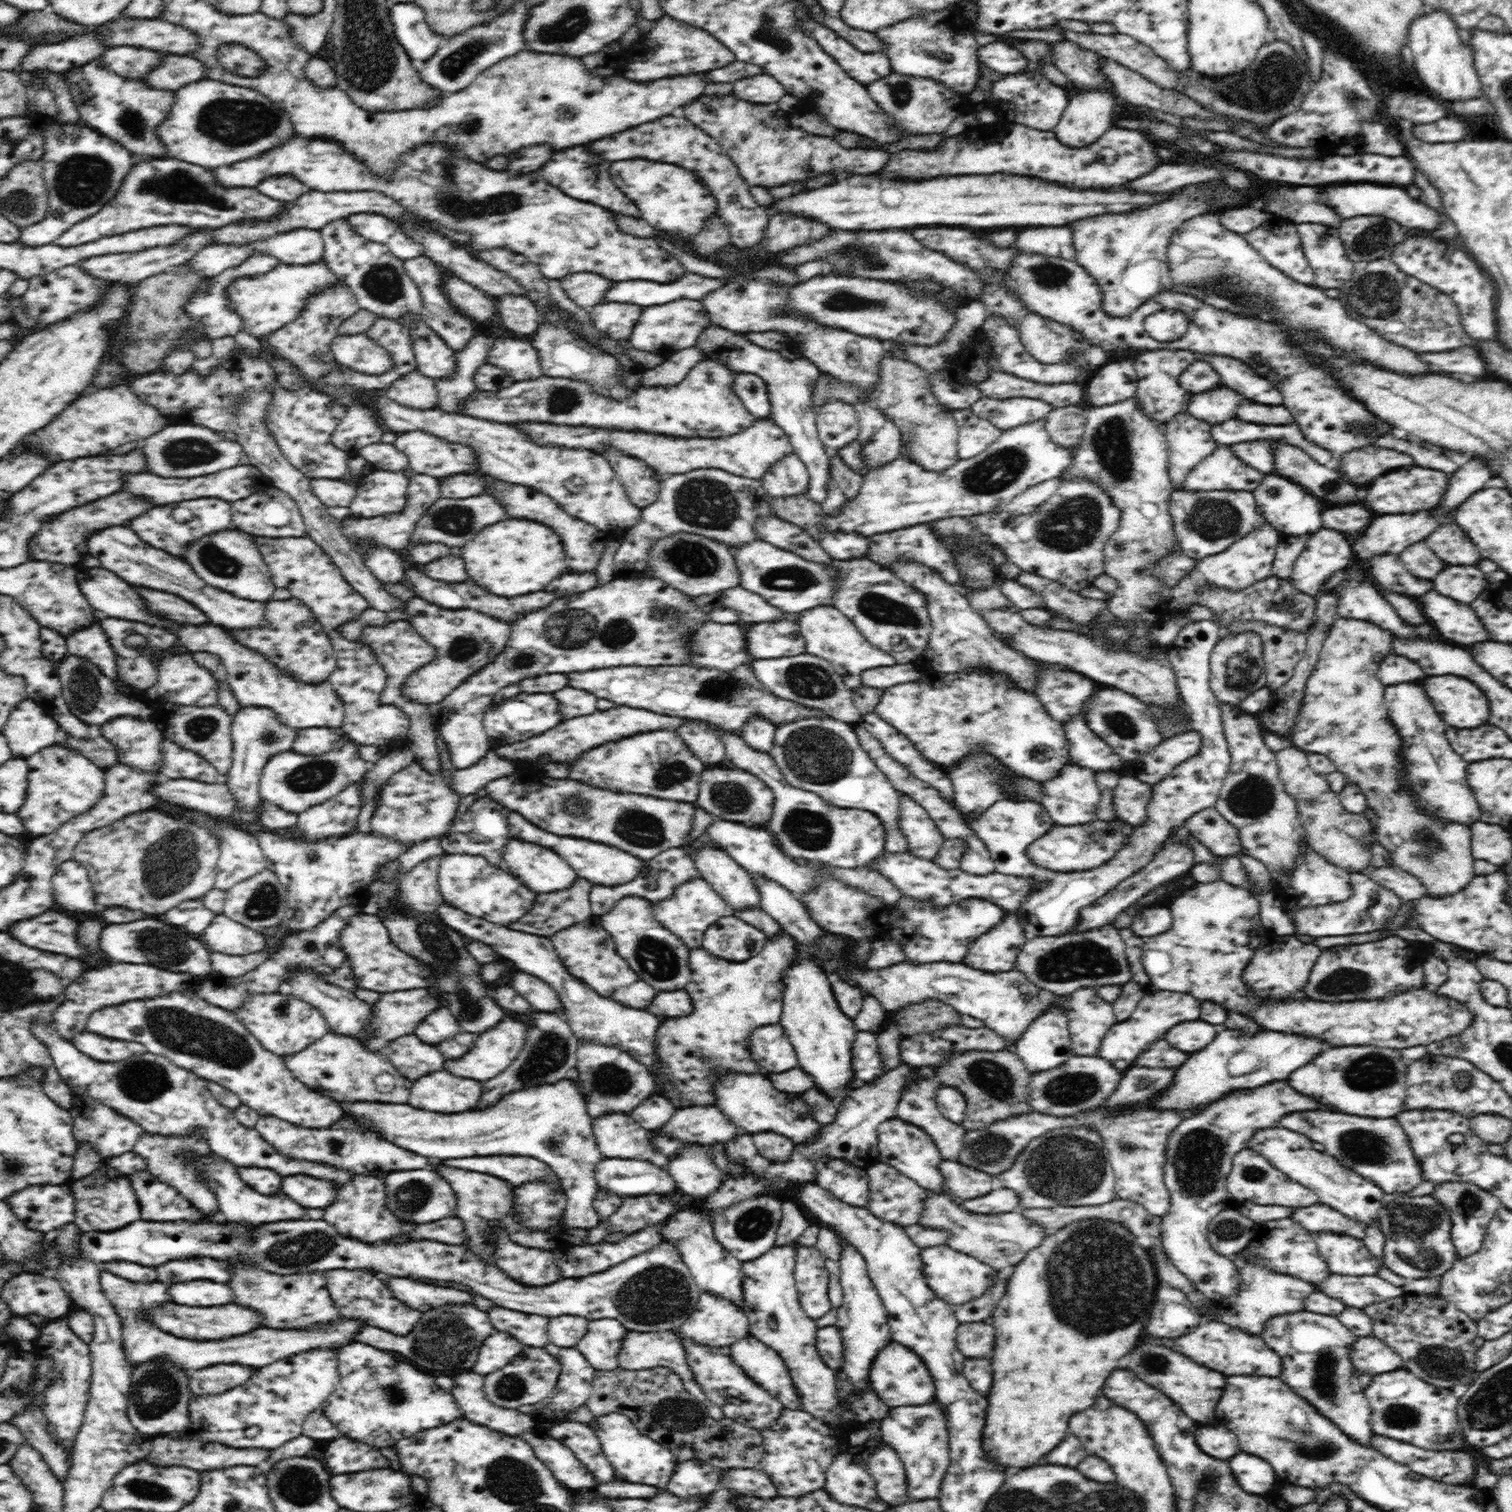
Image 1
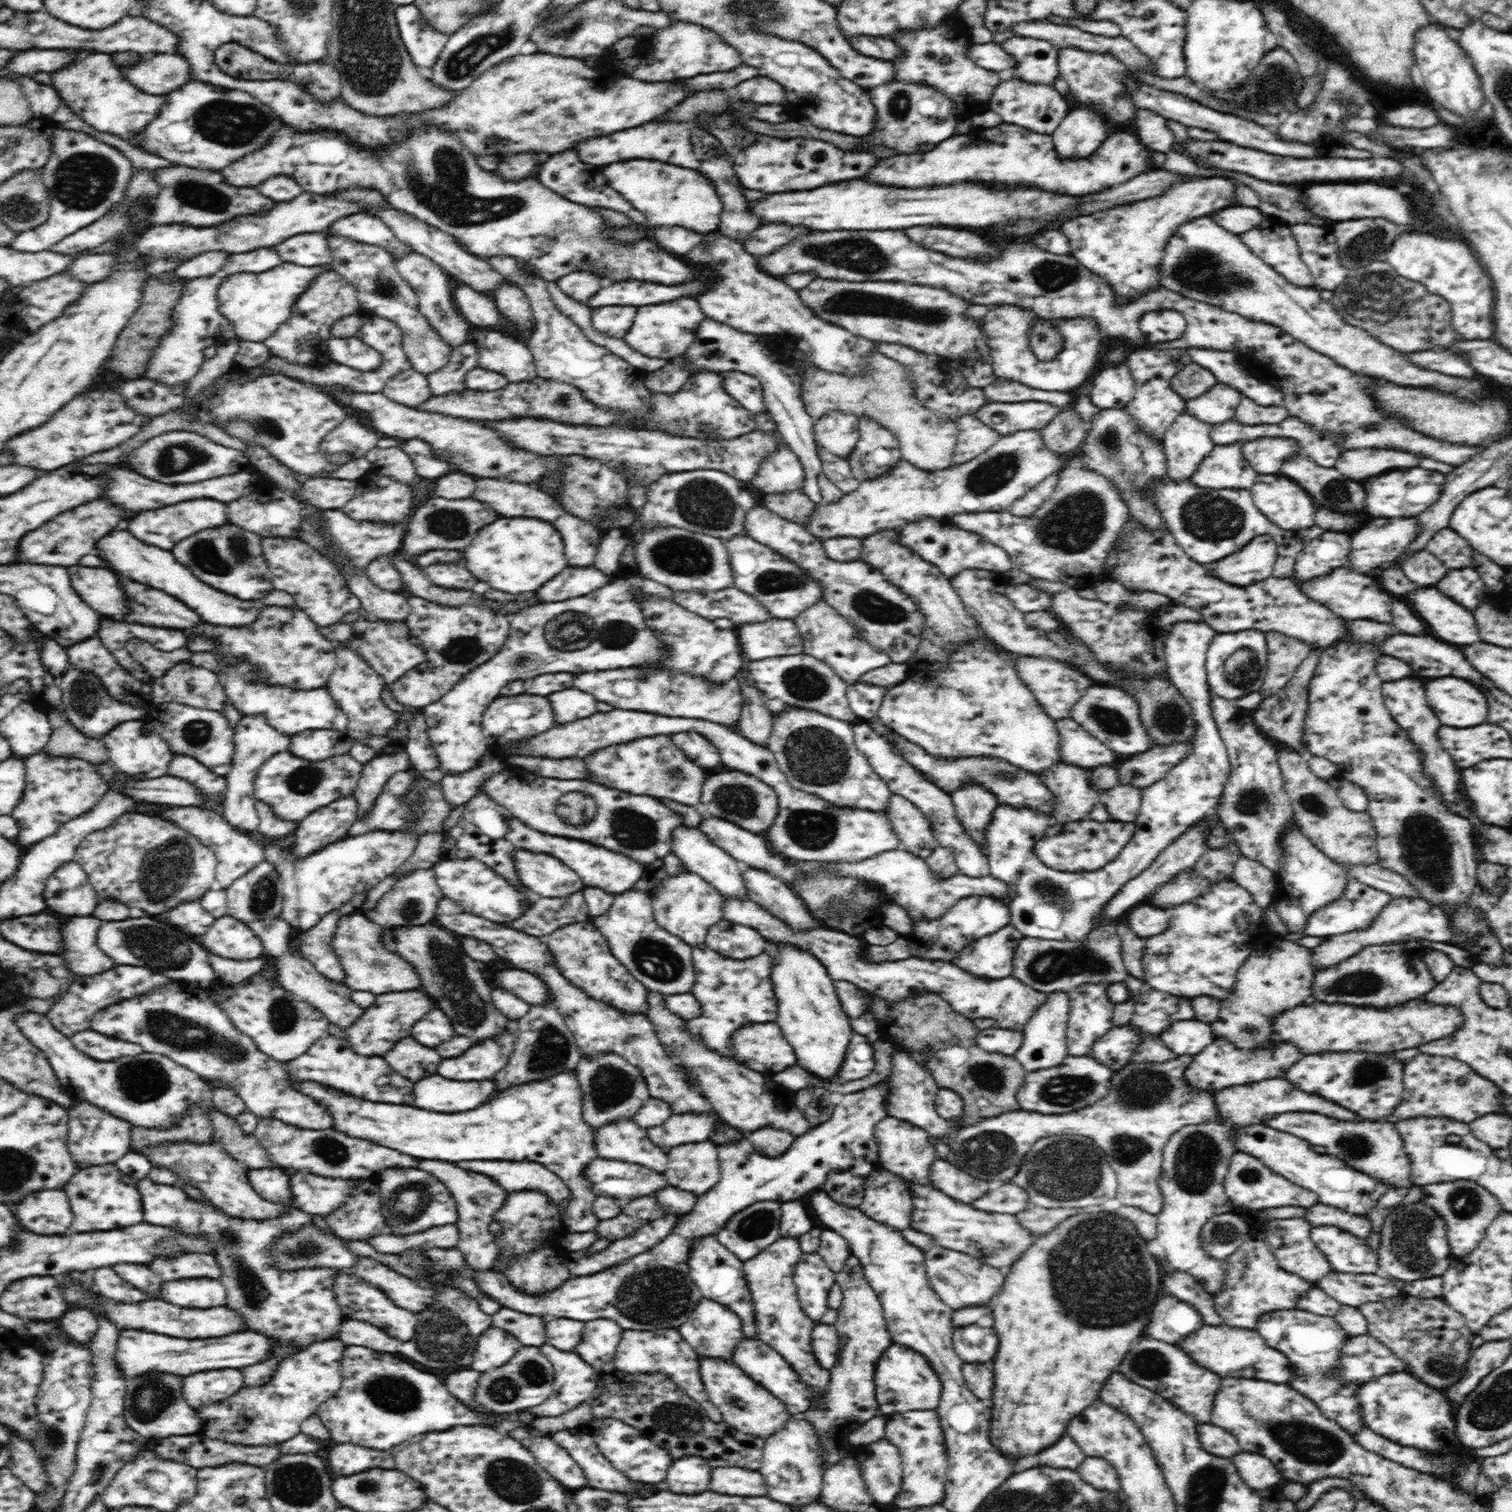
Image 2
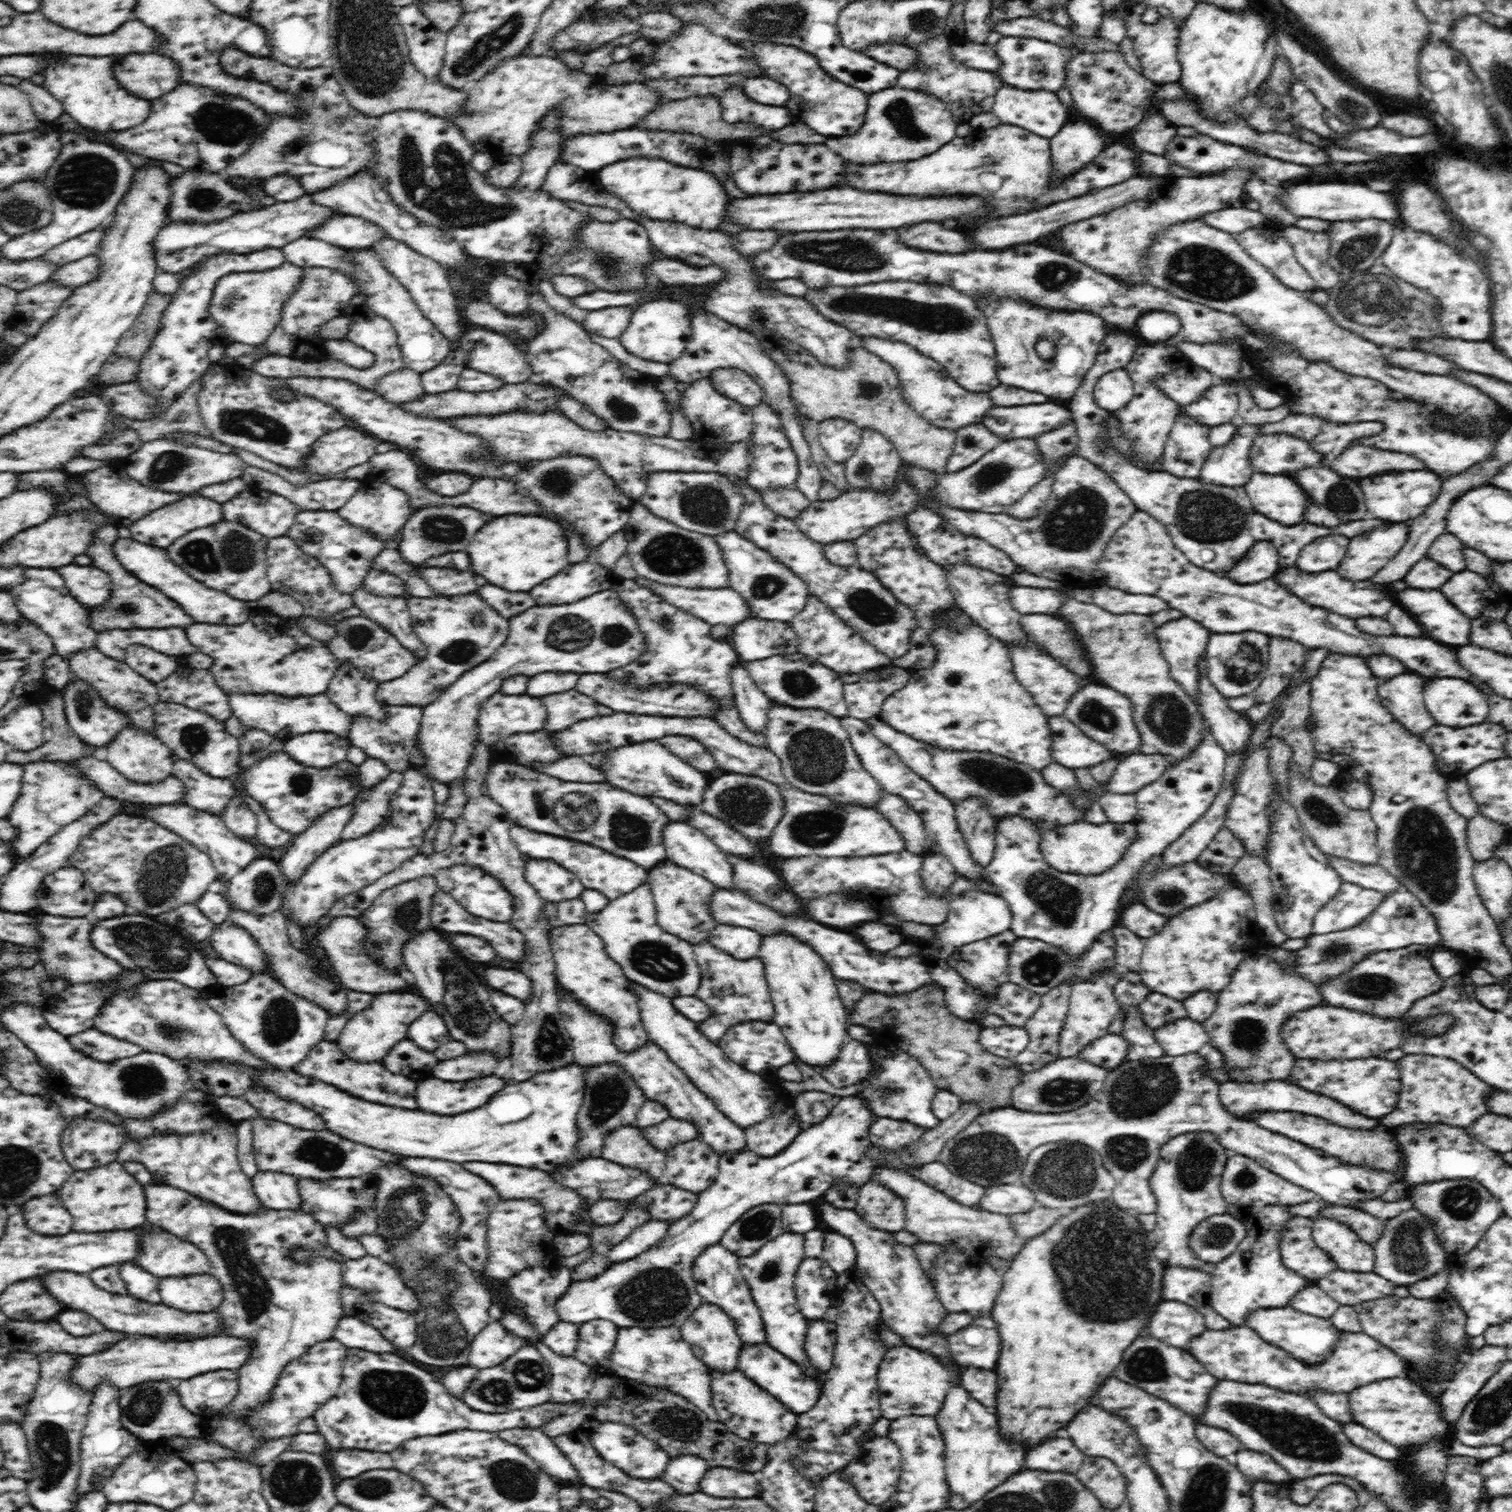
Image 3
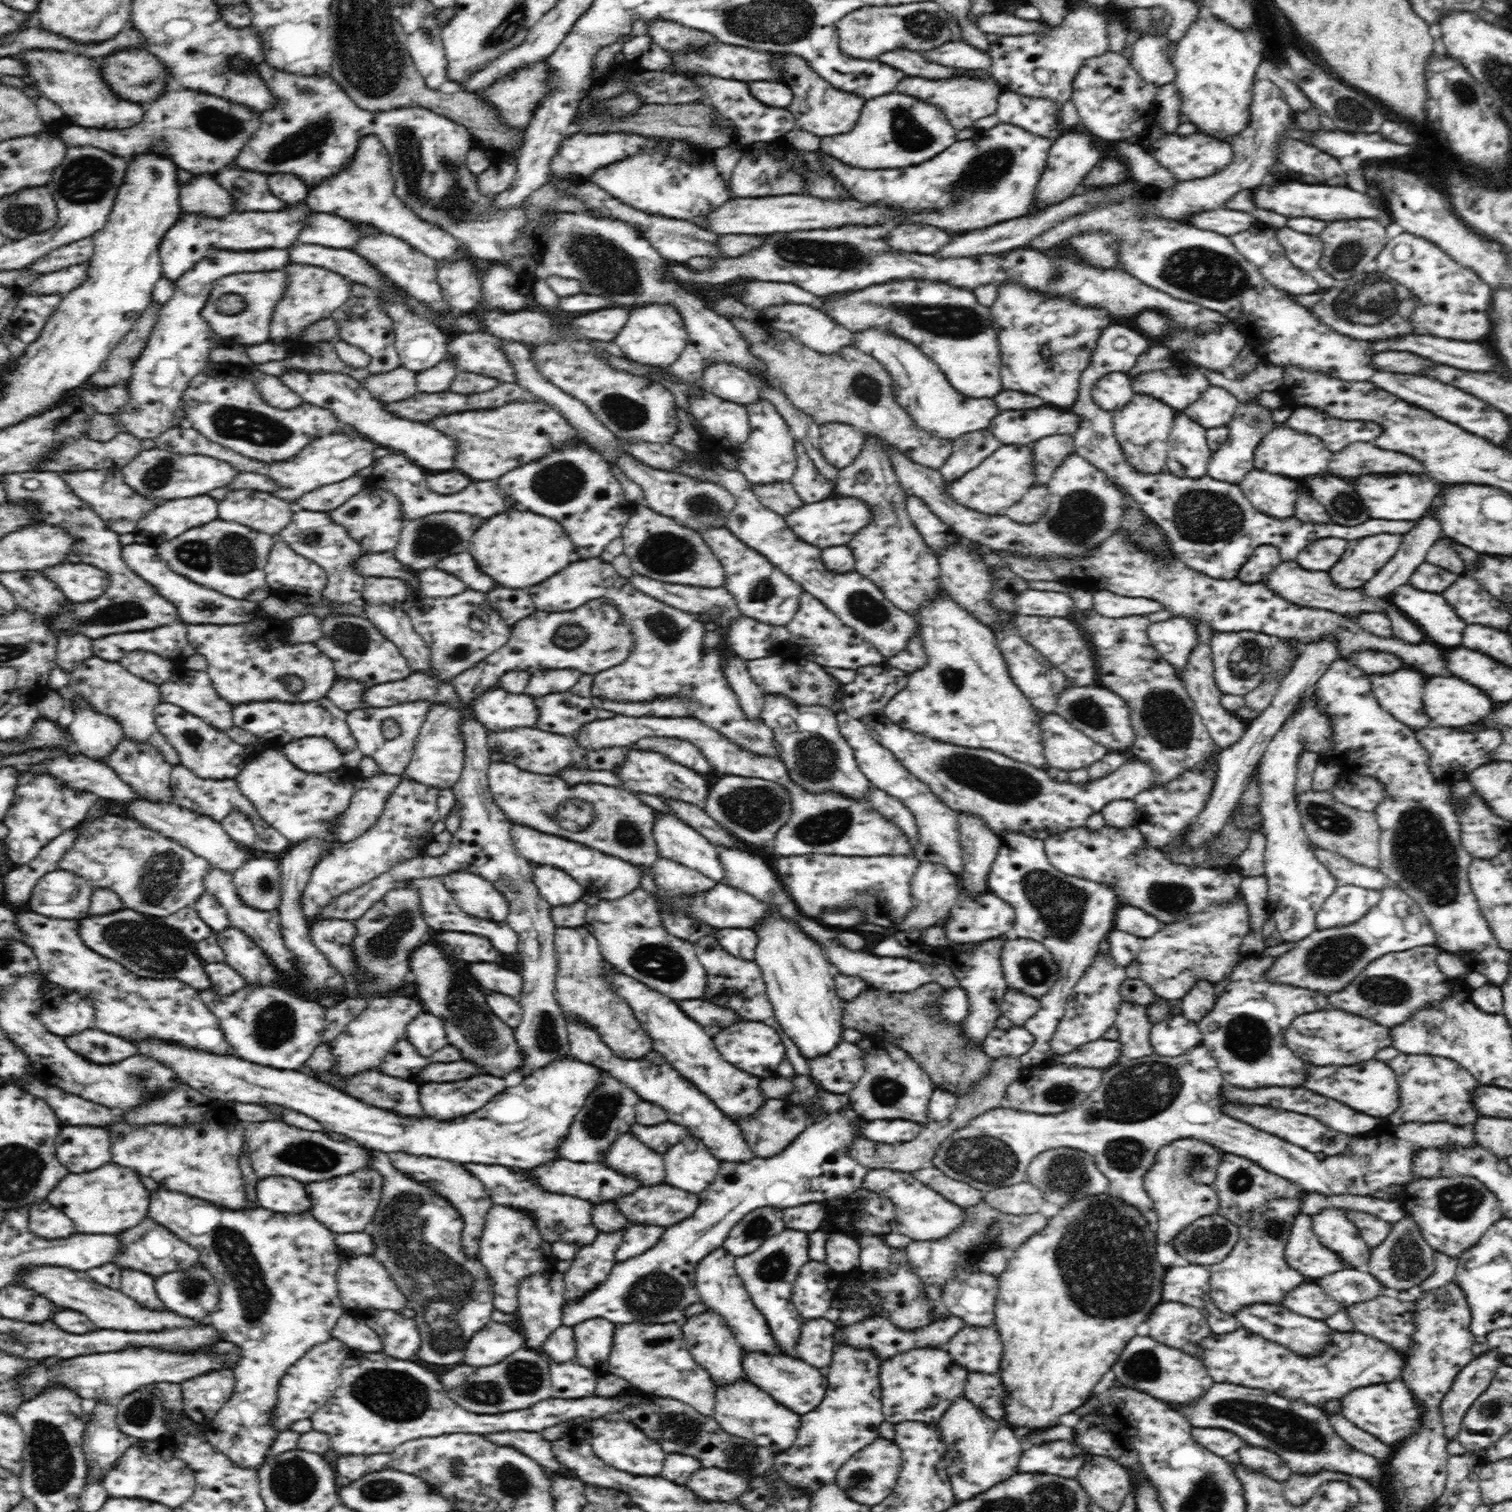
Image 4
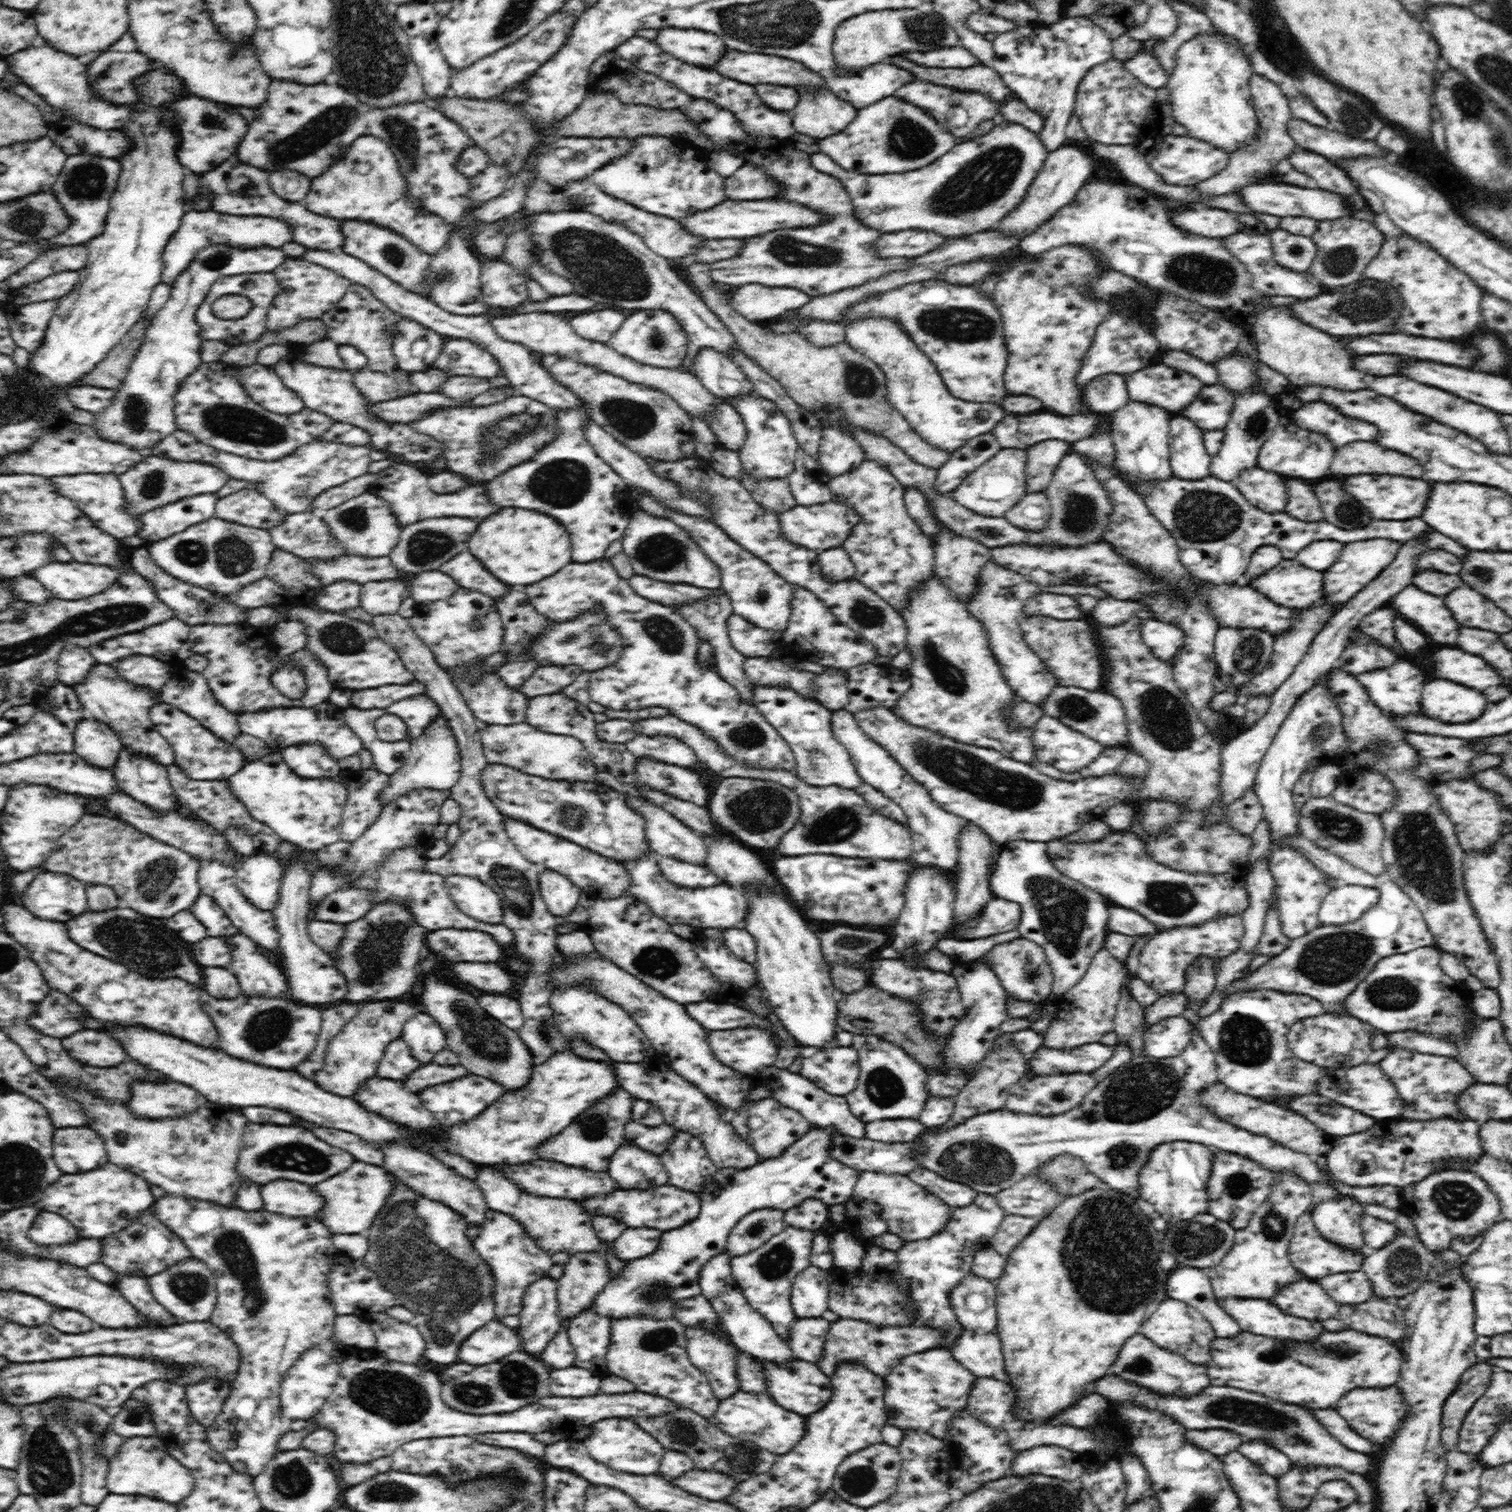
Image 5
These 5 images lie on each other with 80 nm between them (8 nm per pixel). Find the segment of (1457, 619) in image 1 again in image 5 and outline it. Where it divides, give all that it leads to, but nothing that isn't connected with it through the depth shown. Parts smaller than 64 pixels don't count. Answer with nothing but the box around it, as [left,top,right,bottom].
[1392,586,1460,644]

